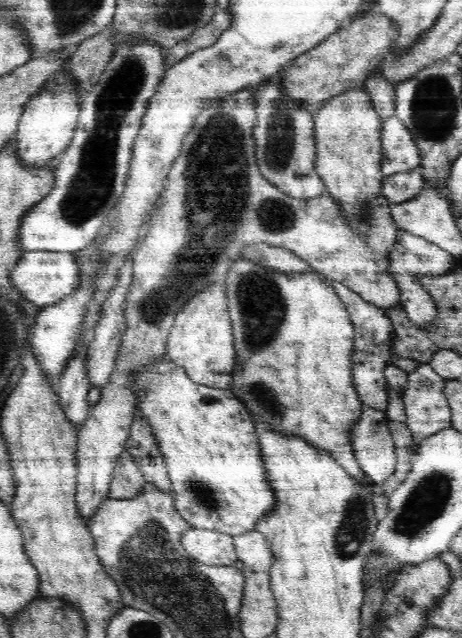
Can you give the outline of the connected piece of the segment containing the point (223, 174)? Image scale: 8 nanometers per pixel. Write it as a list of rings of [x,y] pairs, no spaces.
[[[249,88],[232,93],[231,98],[226,100],[217,100],[208,109],[205,109],[200,115],[196,116],[192,130],[186,134],[186,139],[182,142],[180,156],[174,160],[174,164],[170,167],[167,180],[165,181],[165,191],[161,196],[161,205],[157,208],[155,215],[151,218],[149,229],[145,234],[142,244],[131,256],[133,260],[133,275],[125,302],[126,330],[124,330],[124,336],[122,336],[122,350],[118,352],[115,362],[116,368],[114,368],[114,372],[112,372],[112,376],[110,376],[110,382],[106,384],[106,388],[101,390],[101,397],[98,402],[94,406],[91,406],[88,418],[79,430],[77,438],[78,476],[76,503],[78,503],[78,511],[80,511],[80,515],[82,515],[82,518],[86,521],[88,528],[91,516],[98,510],[98,507],[102,502],[104,502],[106,498],[109,498],[109,484],[114,465],[118,460],[118,456],[120,456],[122,452],[125,452],[126,440],[129,440],[130,427],[133,421],[133,416],[135,415],[134,404],[135,401],[138,400],[138,393],[133,389],[137,373],[139,371],[144,371],[148,364],[154,364],[154,360],[162,360],[163,356],[166,355],[166,346],[169,340],[170,330],[174,325],[178,312],[184,308],[184,305],[188,304],[190,298],[194,295],[197,295],[200,291],[208,290],[207,286],[225,280],[229,268],[237,258],[240,258],[241,252],[246,246],[263,242],[270,246],[286,248],[298,256],[298,258],[301,258],[308,263],[315,272],[319,272],[319,274],[322,274],[326,279],[345,284],[350,290],[357,292],[366,302],[369,302],[382,310],[394,308],[395,304],[401,302],[400,289],[387,271],[387,268],[389,267],[389,252],[395,243],[397,235],[397,226],[390,214],[390,203],[388,202],[388,199],[380,192],[367,204],[367,210],[369,210],[367,212],[367,222],[369,222],[369,227],[367,228],[367,233],[358,235],[358,233],[346,223],[342,211],[338,209],[338,203],[330,197],[328,191],[325,190],[320,196],[309,199],[297,199],[288,196],[285,192],[282,192],[278,187],[270,183],[270,181],[266,180],[262,176],[262,173],[258,171],[258,165],[256,165],[256,141],[254,141],[254,137],[252,136],[252,128],[254,128],[254,124],[256,124],[256,110],[254,99],[252,99],[252,93],[250,93]]]

